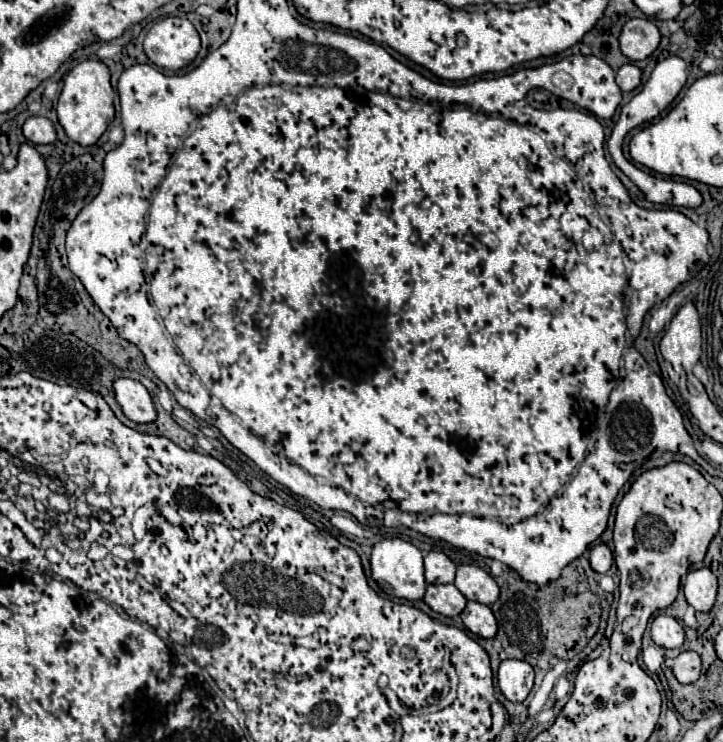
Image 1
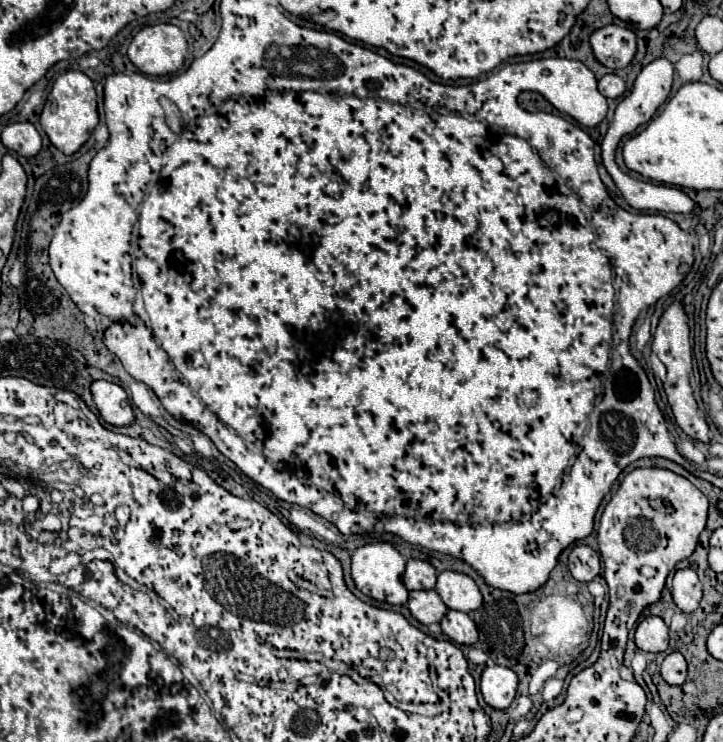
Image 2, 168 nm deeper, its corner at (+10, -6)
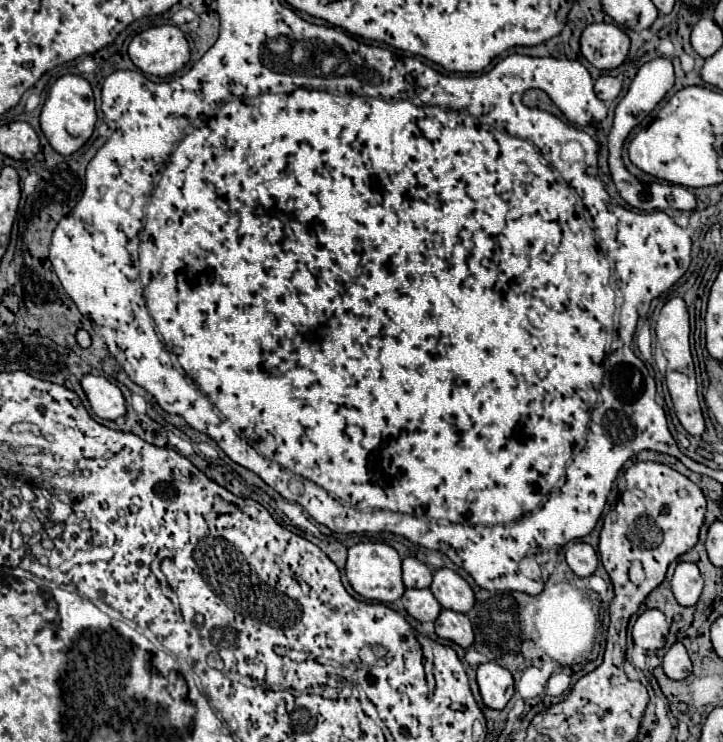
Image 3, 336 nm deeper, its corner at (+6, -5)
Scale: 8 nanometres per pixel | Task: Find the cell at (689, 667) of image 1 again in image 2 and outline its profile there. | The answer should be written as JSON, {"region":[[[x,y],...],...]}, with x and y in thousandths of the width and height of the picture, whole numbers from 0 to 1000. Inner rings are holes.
{"region":[[[942,879],[925,881],[914,895],[914,911],[928,925],[942,925],[950,916],[950,892]]]}

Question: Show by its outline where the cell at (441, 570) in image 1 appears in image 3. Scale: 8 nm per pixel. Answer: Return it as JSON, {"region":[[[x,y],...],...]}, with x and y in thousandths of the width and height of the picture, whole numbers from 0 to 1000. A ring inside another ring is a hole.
{"region":[[[560,751],[557,753],[557,788],[560,791],[585,794],[585,791],[596,788],[596,780],[599,780],[596,767],[588,759],[577,756],[574,751]]]}

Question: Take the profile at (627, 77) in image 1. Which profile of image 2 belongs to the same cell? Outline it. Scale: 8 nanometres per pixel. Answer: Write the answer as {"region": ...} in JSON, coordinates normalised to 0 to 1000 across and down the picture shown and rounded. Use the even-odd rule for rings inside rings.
{"region":[[[837,100],[837,102],[828,108],[828,124],[831,124],[837,132],[851,135],[851,132],[862,129],[862,124],[864,124],[864,111],[862,111],[862,105],[853,102],[853,100]]]}

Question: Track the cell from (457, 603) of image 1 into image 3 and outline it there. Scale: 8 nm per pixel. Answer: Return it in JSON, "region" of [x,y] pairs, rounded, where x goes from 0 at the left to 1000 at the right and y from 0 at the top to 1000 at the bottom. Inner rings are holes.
{"region":[[[560,794],[555,810],[560,823],[580,840],[602,837],[610,826],[610,815],[593,794]]]}

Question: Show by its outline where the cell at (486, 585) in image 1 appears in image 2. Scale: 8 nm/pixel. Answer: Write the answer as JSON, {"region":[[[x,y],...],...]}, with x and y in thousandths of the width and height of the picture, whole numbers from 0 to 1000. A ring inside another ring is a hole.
{"region":[[[627,768],[610,771],[602,795],[624,822],[654,825],[668,814],[668,803],[660,787],[654,784],[654,779],[638,771],[627,771]]]}

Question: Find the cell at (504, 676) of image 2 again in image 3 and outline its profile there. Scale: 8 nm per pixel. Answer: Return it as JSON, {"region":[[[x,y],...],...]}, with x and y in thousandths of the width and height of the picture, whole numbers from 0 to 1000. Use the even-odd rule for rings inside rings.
{"region":[[[687,894],[663,896],[660,923],[665,942],[676,956],[696,956],[710,937],[710,910]]]}

